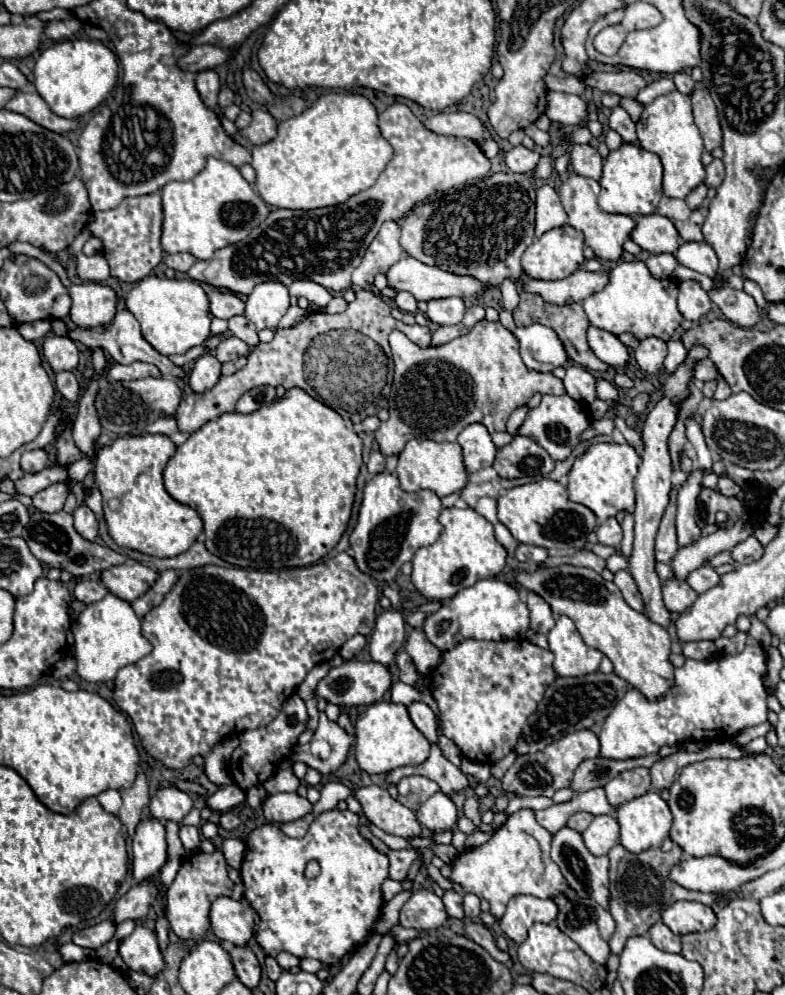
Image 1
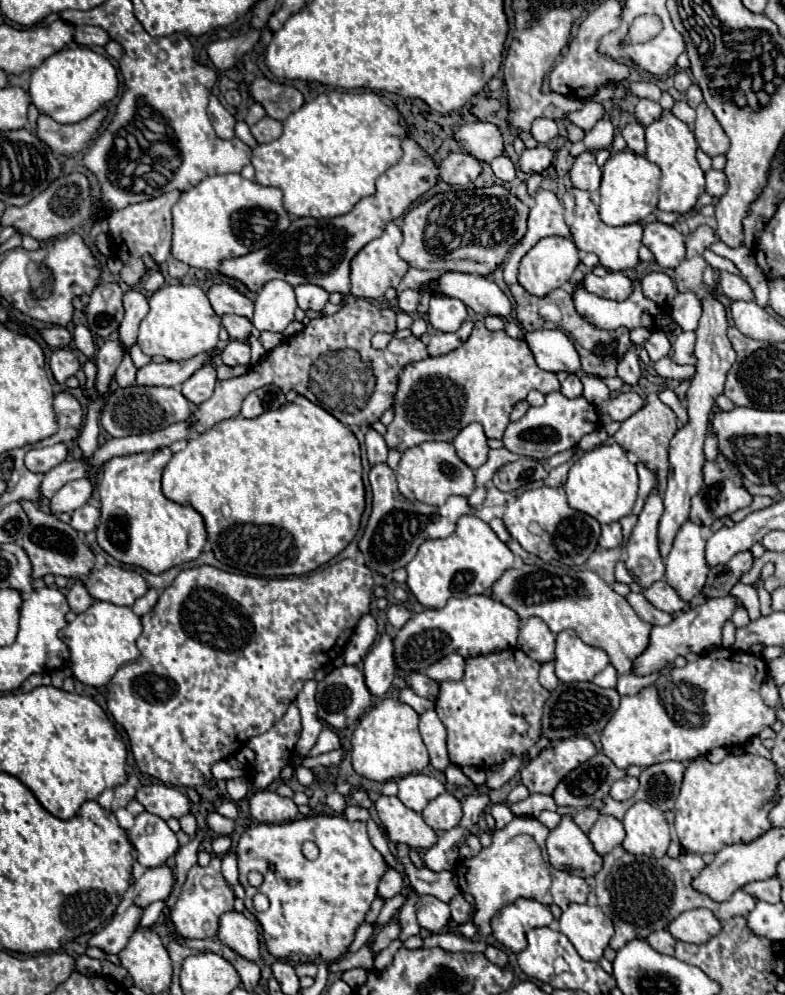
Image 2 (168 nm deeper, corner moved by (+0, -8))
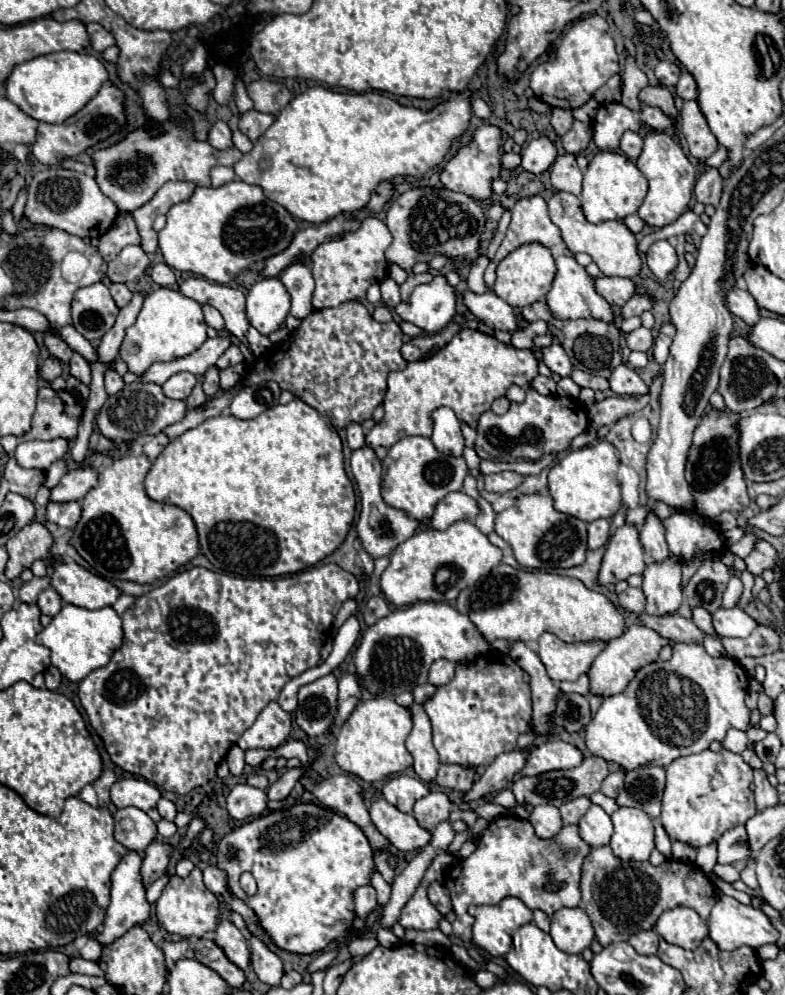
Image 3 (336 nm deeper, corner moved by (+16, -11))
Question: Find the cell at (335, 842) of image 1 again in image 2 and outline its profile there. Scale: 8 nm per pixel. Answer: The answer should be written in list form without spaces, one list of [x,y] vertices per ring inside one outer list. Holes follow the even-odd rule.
[[[312,815],[312,817],[300,817],[280,825],[268,825],[268,823],[254,825],[242,833],[236,853],[238,853],[240,883],[246,889],[244,905],[260,921],[264,929],[264,943],[268,953],[278,959],[292,959],[296,963],[308,963],[318,959],[336,961],[346,953],[346,949],[354,939],[356,929],[366,921],[366,913],[370,911],[370,905],[378,895],[378,883],[384,871],[388,869],[380,851],[370,843],[366,823],[346,821],[342,815]],[[304,841],[312,841],[318,845],[320,849],[318,859],[308,861],[302,855]],[[250,871],[258,871],[264,877],[258,889],[248,885],[246,875]],[[258,891],[270,899],[270,907],[264,913],[256,913],[252,905],[252,897]]]

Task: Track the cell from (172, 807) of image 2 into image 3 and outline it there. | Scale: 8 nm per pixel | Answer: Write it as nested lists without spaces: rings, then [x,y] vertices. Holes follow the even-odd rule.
[[[122,778],[116,780],[114,786],[110,788],[110,800],[114,802],[116,808],[136,806],[148,812],[150,808],[156,808],[156,802],[160,800],[160,792],[158,788],[154,788],[154,784],[144,782],[140,778]]]

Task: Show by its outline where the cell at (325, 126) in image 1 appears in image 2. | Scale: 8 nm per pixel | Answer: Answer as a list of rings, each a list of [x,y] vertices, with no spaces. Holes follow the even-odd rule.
[[[322,93],[314,101],[300,107],[284,121],[280,139],[258,145],[252,149],[252,165],[256,169],[256,181],[264,187],[276,187],[284,193],[284,209],[296,217],[338,217],[348,213],[362,197],[376,191],[376,179],[392,165],[398,163],[400,139],[406,137],[406,129],[400,125],[396,109],[384,103],[378,93]]]

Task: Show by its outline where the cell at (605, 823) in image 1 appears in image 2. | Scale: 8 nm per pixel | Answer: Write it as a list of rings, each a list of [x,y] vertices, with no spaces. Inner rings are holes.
[[[600,815],[594,827],[588,833],[588,839],[598,855],[610,853],[614,847],[622,845],[624,841],[624,827],[618,819],[610,815]]]

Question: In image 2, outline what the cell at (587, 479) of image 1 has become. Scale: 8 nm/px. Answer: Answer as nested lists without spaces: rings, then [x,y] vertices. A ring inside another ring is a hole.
[[[598,445],[592,451],[584,451],[584,455],[574,461],[564,489],[572,509],[592,515],[600,525],[614,523],[632,513],[638,495],[636,465],[626,457],[626,451],[620,445]]]

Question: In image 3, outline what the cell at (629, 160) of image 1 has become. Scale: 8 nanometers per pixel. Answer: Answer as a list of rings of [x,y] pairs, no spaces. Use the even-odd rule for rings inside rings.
[[[598,152],[586,172],[582,188],[582,206],[588,222],[606,222],[606,220],[624,220],[630,214],[636,214],[642,200],[648,192],[648,180],[636,168],[636,164],[620,152]]]

